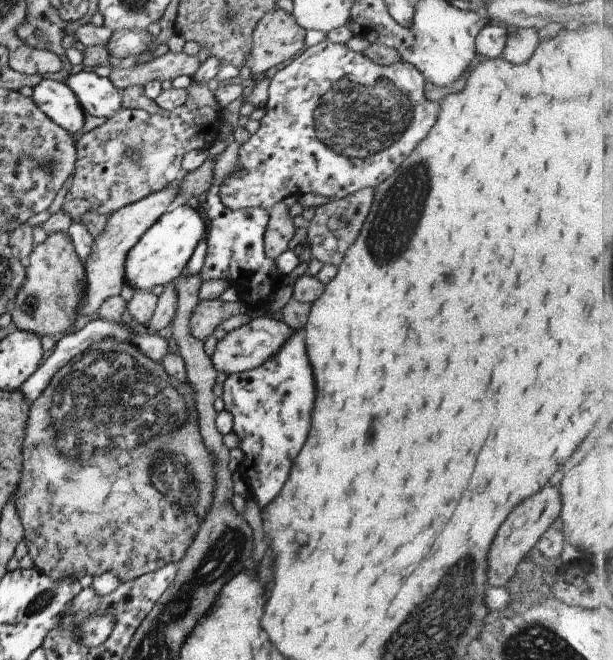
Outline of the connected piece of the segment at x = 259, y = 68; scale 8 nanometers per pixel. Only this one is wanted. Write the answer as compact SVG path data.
M277 8L261 16L252 31L248 53L250 74L263 74L300 53L304 48L304 34L289 12Z

